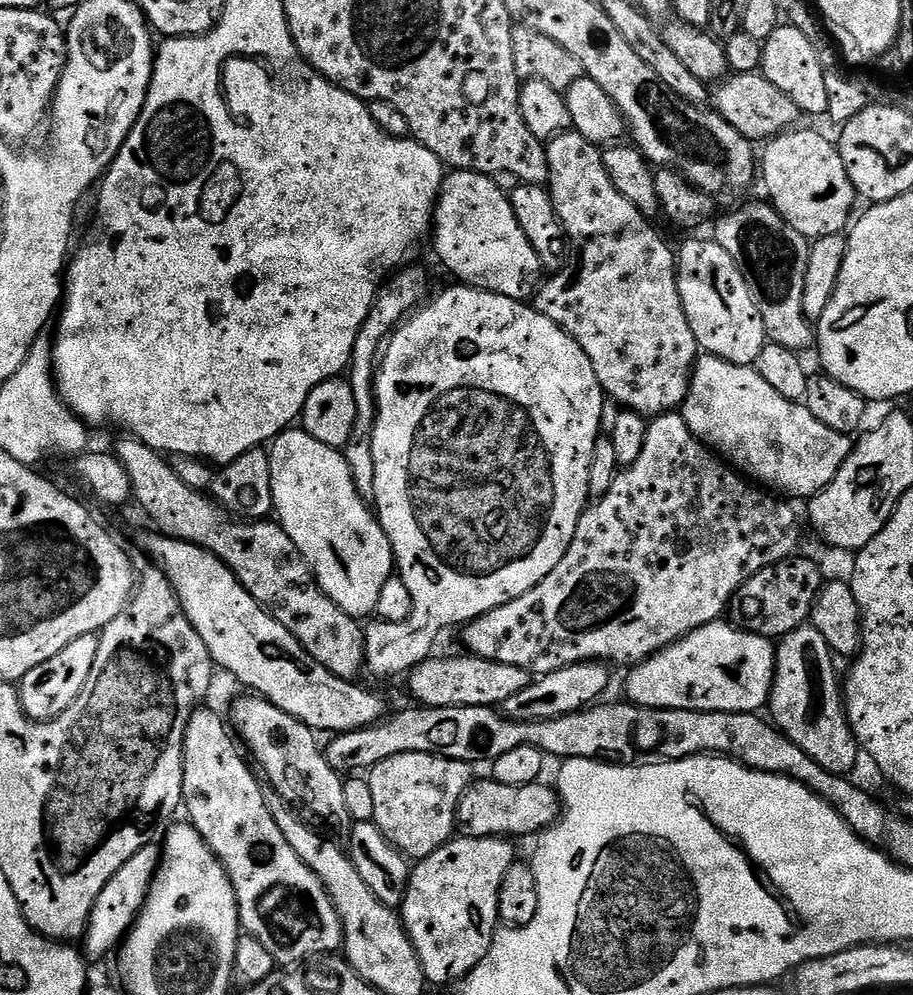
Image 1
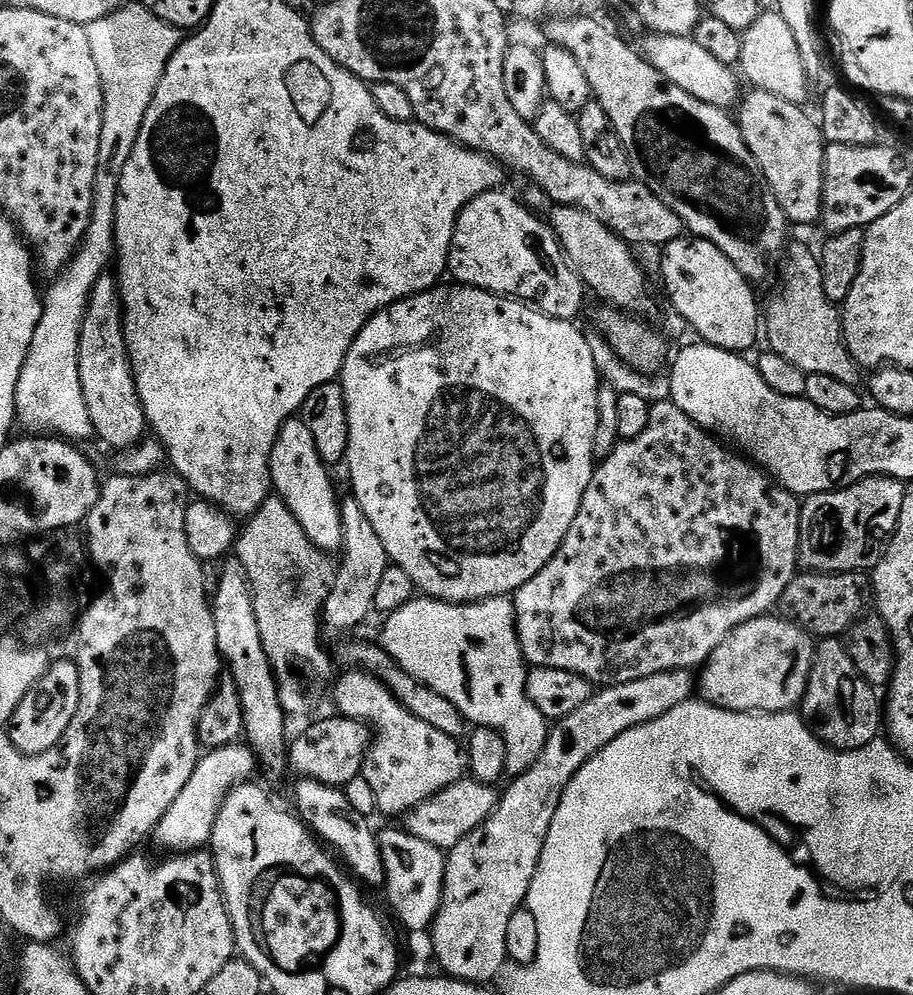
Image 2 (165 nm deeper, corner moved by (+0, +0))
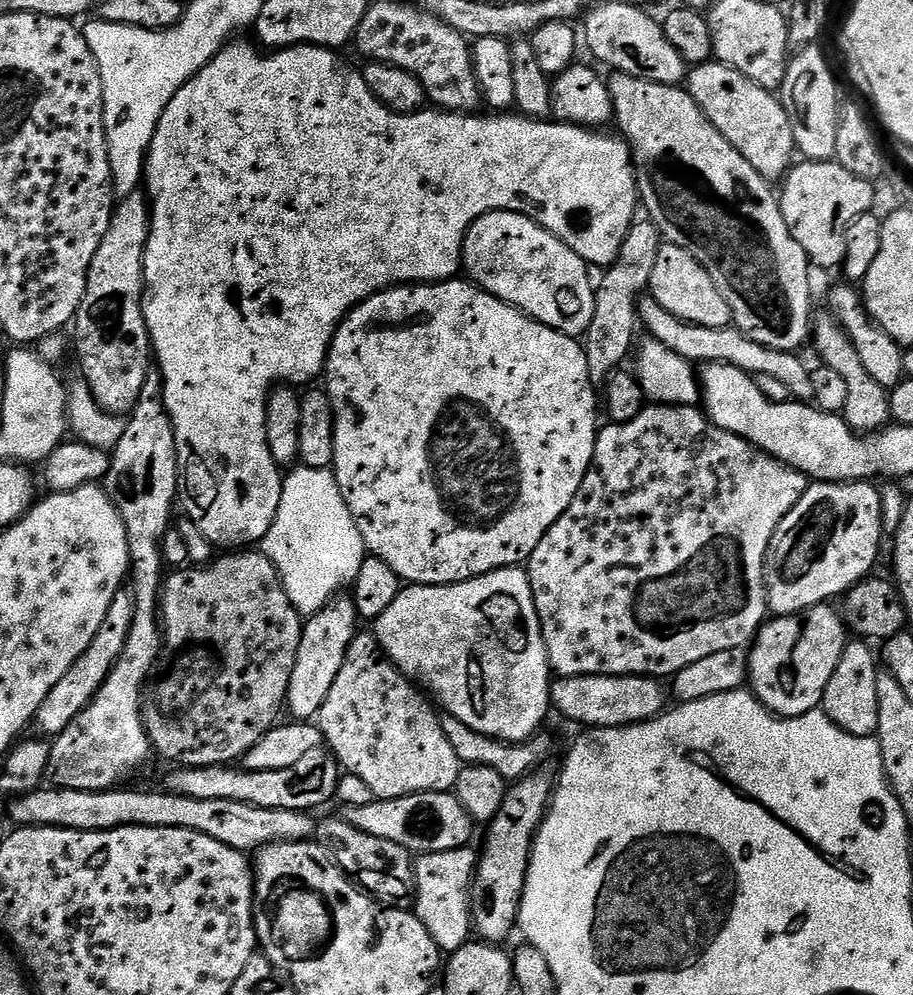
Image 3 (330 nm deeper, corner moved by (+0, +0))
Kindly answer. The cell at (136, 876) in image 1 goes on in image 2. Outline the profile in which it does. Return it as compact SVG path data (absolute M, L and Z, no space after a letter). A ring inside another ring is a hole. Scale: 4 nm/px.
M240 742L205 751L194 766L194 774L190 774L190 782L186 782L182 794L178 794L178 798L174 798L174 803L170 805L170 810L162 814L162 822L158 822L154 833L157 846L165 848L165 853L168 854L207 849L222 802L236 785L251 781L252 771L257 771L257 768L258 761L253 756L252 749Z

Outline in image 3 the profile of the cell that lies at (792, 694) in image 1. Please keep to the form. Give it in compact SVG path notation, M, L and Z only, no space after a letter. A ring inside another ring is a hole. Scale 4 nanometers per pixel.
M856 638L842 650L838 670L834 670L830 686L826 686L822 711L835 727L846 730L846 734L875 736L878 726L878 656L864 644L867 643L863 639Z

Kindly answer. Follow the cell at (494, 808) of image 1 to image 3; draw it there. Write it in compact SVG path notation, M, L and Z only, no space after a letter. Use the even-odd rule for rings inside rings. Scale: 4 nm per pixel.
M415 792L402 798L390 798L389 800L372 799L366 806L348 806L343 809L342 819L362 830L366 834L374 834L374 838L386 838L386 842L394 842L402 846L410 854L442 854L446 850L458 850L469 847L468 839L472 836L474 821L462 802L452 792Z

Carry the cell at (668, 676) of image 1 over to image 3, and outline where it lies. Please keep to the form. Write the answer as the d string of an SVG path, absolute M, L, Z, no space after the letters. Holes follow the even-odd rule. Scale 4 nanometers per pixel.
M828 602L815 604L813 608L794 616L777 616L760 625L760 631L750 648L748 680L752 695L769 712L782 717L801 716L807 712L815 712L823 705L826 686L830 686L830 678L834 670L838 670L842 650L850 643L850 633L844 617L837 609L835 612L832 606Z

